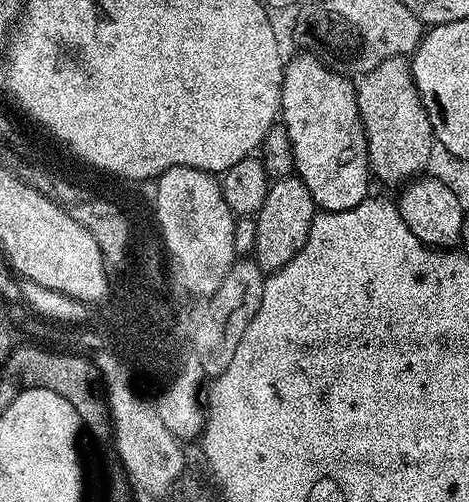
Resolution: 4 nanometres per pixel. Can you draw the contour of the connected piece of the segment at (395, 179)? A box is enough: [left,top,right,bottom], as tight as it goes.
[356,55,436,188]

